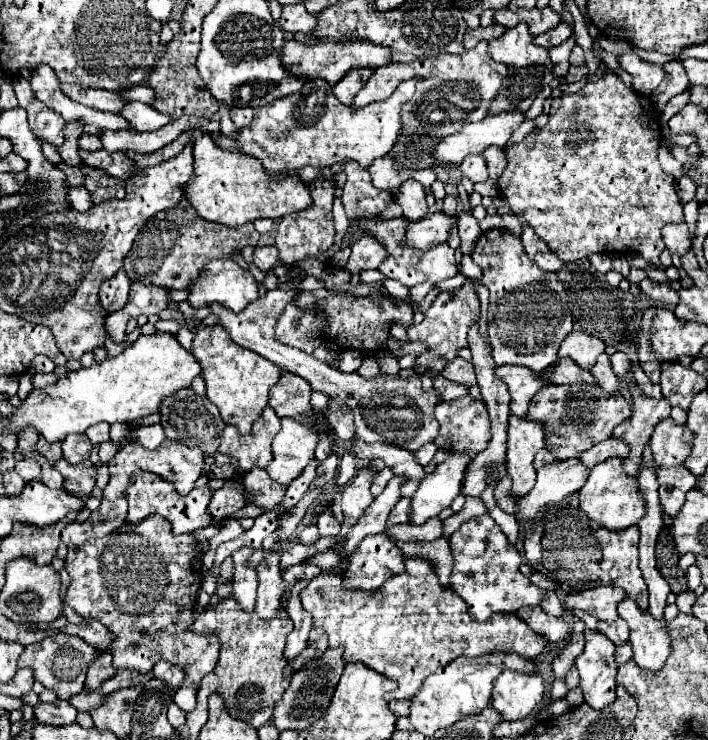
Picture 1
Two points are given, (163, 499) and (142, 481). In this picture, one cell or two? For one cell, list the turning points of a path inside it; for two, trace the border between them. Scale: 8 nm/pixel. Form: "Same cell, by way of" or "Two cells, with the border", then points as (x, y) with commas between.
Same cell, by way of (150, 494)

